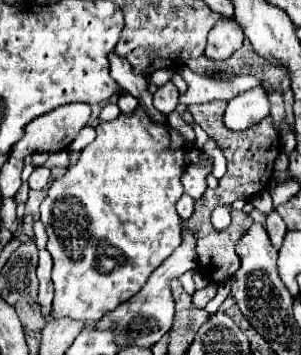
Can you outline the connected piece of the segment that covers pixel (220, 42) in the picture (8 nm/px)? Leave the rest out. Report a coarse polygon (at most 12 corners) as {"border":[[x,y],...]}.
{"border":[[235,20],[217,22],[207,38],[205,56],[225,60],[243,44]]}

